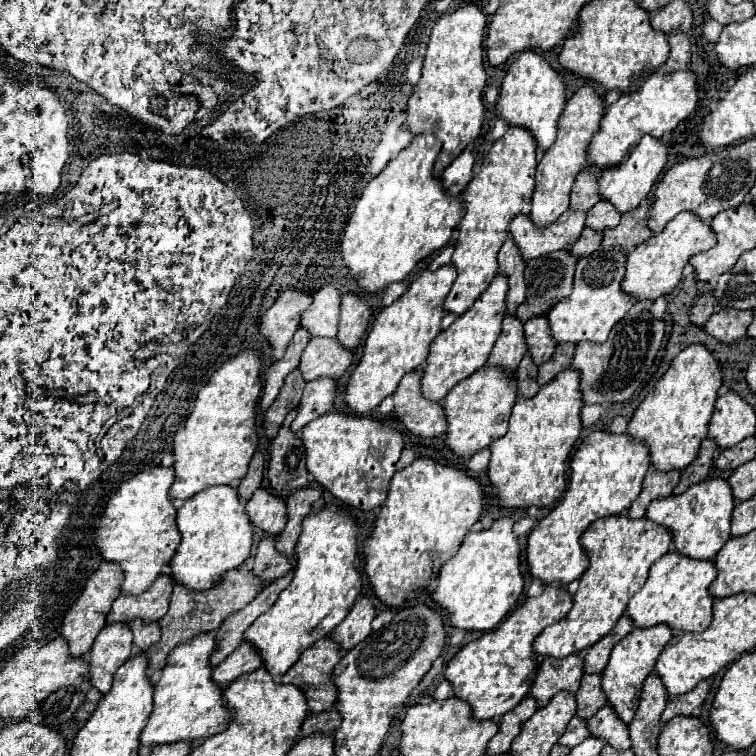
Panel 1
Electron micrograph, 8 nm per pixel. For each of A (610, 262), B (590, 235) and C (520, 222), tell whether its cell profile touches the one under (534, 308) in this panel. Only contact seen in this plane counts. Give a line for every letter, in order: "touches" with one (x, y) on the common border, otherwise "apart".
A: touches (571, 289)
B: touches (573, 253)
C: touches (548, 252)

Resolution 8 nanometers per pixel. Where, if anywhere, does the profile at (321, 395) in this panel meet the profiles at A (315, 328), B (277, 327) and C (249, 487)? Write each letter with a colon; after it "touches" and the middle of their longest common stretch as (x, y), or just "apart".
A: apart
B: apart
C: apart

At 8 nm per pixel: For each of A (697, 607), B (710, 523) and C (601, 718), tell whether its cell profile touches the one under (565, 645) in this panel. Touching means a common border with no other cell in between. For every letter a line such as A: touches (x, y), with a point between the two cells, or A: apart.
A: touches (646, 578)
B: touches (662, 525)
C: apart

